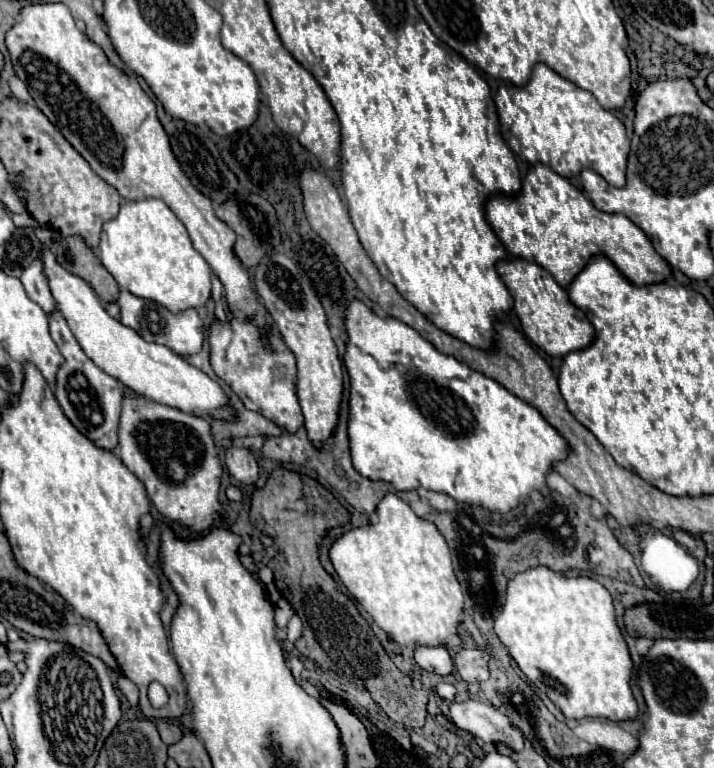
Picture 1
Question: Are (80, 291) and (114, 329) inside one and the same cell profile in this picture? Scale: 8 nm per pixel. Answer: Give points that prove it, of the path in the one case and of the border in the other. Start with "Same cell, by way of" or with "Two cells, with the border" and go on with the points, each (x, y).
Same cell, by way of (97, 312)

